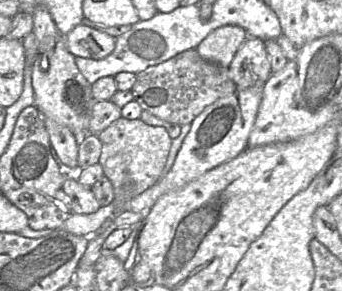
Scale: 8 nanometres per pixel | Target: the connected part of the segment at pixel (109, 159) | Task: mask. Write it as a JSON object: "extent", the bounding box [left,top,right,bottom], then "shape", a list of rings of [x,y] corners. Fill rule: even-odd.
{"extent":[98,117,172,215],"shape":[[[120,117],[100,132],[98,138],[102,144],[99,163],[104,176],[112,183],[115,215],[123,211],[134,197],[138,196],[164,175],[164,167],[172,144],[172,138],[167,130],[161,126],[151,126],[140,118],[129,120]]]}

